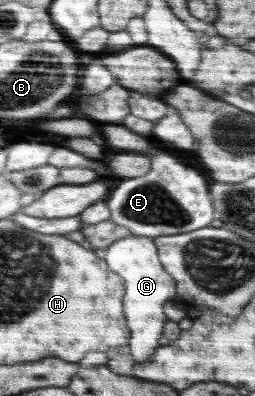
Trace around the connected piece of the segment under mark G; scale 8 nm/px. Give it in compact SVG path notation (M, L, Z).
M128 236L105 248L104 258L112 271L123 278L126 294L123 297L124 314L128 314L128 326L132 326L128 345L129 354L135 364L148 362L157 347L166 340L168 318L164 315L164 304L174 300L177 294L175 280L164 270L159 259L156 243L152 238Z

